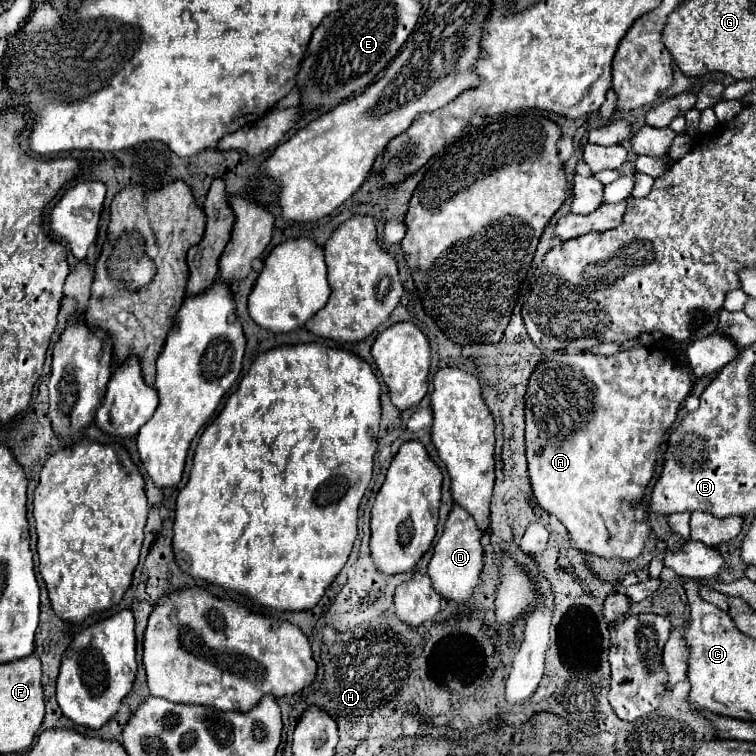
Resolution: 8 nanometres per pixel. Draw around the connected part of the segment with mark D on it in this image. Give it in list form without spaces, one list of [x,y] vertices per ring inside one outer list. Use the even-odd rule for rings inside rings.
[[[455,504],[449,512],[443,536],[435,544],[435,550],[429,562],[429,576],[433,580],[433,586],[443,598],[453,602],[467,602],[471,598],[471,592],[479,584],[479,574],[483,570],[485,550],[483,550],[481,538],[483,538],[483,532],[469,516],[469,512]]]

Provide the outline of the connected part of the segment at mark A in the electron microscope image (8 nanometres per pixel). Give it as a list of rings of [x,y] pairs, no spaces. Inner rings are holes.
[[[653,346],[631,348],[625,352],[613,354],[613,356],[557,354],[555,352],[543,364],[539,364],[539,368],[531,374],[527,396],[525,396],[525,420],[527,420],[525,442],[527,442],[527,462],[529,462],[529,478],[531,478],[533,494],[539,502],[539,506],[543,510],[547,510],[549,514],[557,516],[559,522],[569,530],[569,536],[579,550],[593,554],[593,556],[601,556],[601,558],[625,558],[625,560],[633,560],[643,552],[645,542],[649,540],[649,534],[651,534],[651,526],[647,520],[649,508],[647,508],[647,504],[643,504],[643,500],[645,500],[647,484],[651,482],[651,474],[655,472],[655,464],[657,464],[657,452],[653,452],[653,450],[657,450],[665,442],[667,432],[675,424],[677,408],[687,398],[689,390],[691,390],[691,370],[677,364],[669,354],[665,354],[663,350],[653,348]]]

